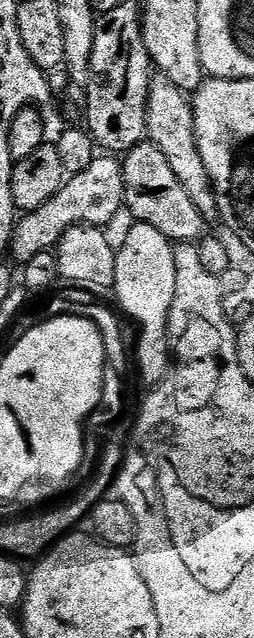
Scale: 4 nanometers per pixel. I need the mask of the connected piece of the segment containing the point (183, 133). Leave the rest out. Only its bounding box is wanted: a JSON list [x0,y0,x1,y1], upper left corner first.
[146,74,218,221]

